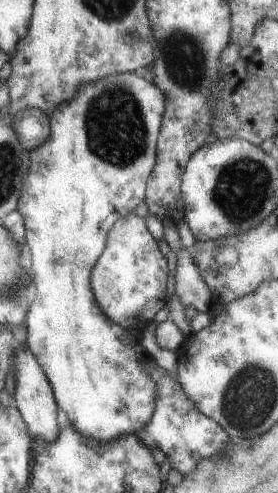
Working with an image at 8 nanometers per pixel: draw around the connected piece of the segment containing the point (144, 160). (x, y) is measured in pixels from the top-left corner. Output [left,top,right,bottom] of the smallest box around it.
[16,72,165,442]

